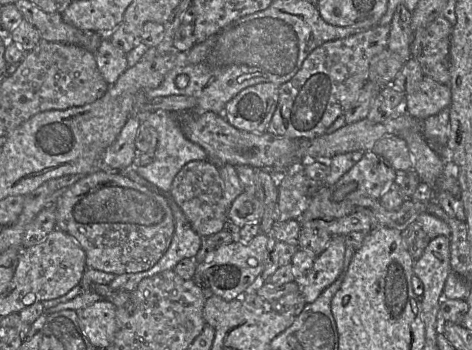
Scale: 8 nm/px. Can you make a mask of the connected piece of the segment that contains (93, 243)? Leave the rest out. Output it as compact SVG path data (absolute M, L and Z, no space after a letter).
M98 168L88 175L83 176L69 188L63 190L57 195L56 199L56 228L73 236L83 248L86 254L87 268L96 269L106 273L118 276L125 273L138 273L152 268L160 258L165 254L171 244L175 230L175 223L172 210L169 206L168 199L165 195L151 191L145 186L142 186L130 180L123 172L112 171L106 168Z

